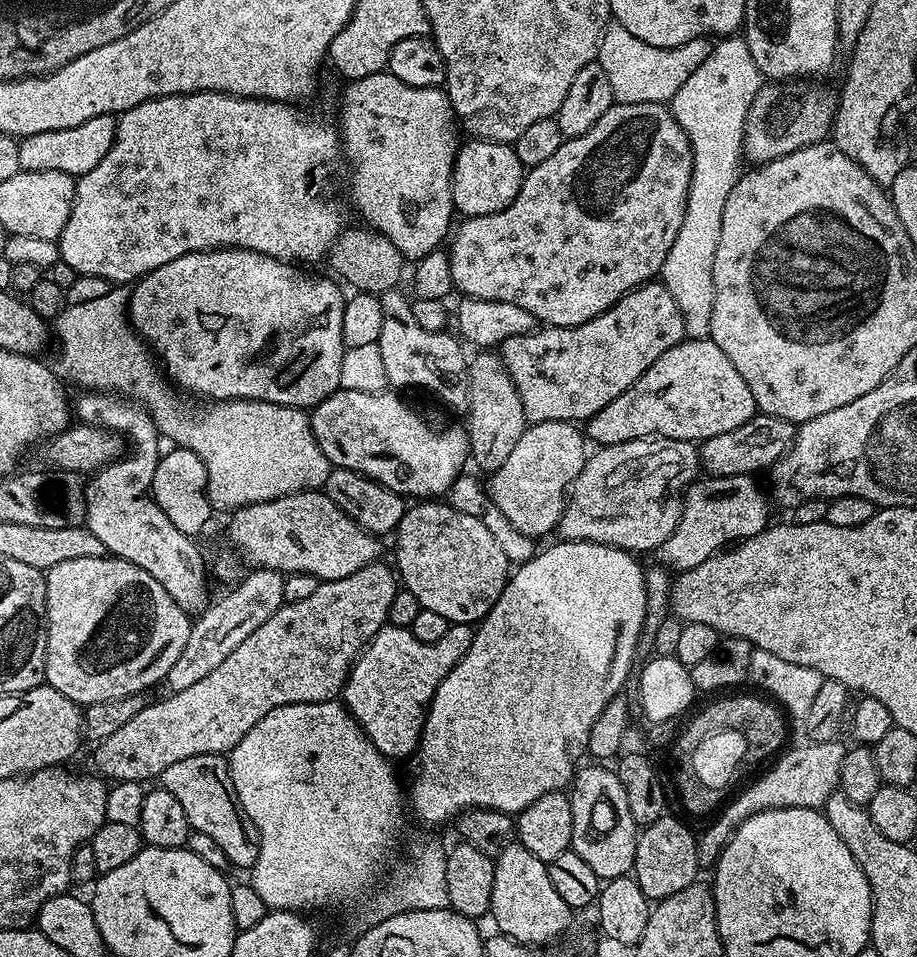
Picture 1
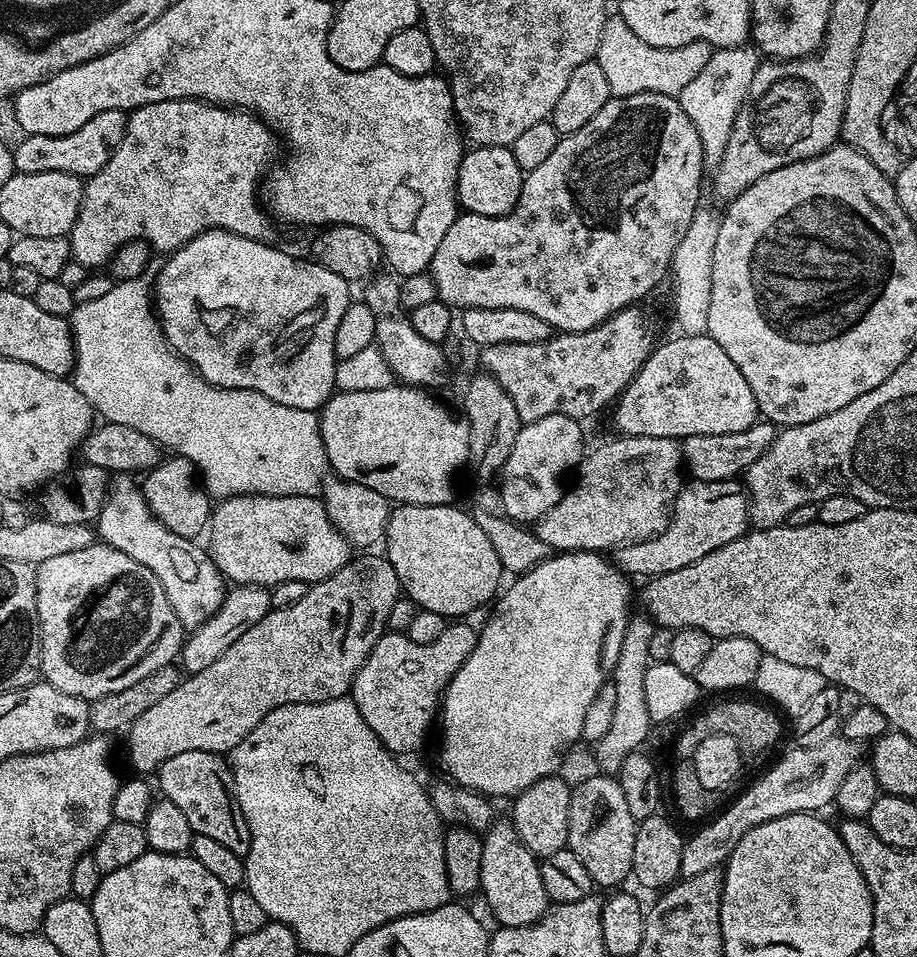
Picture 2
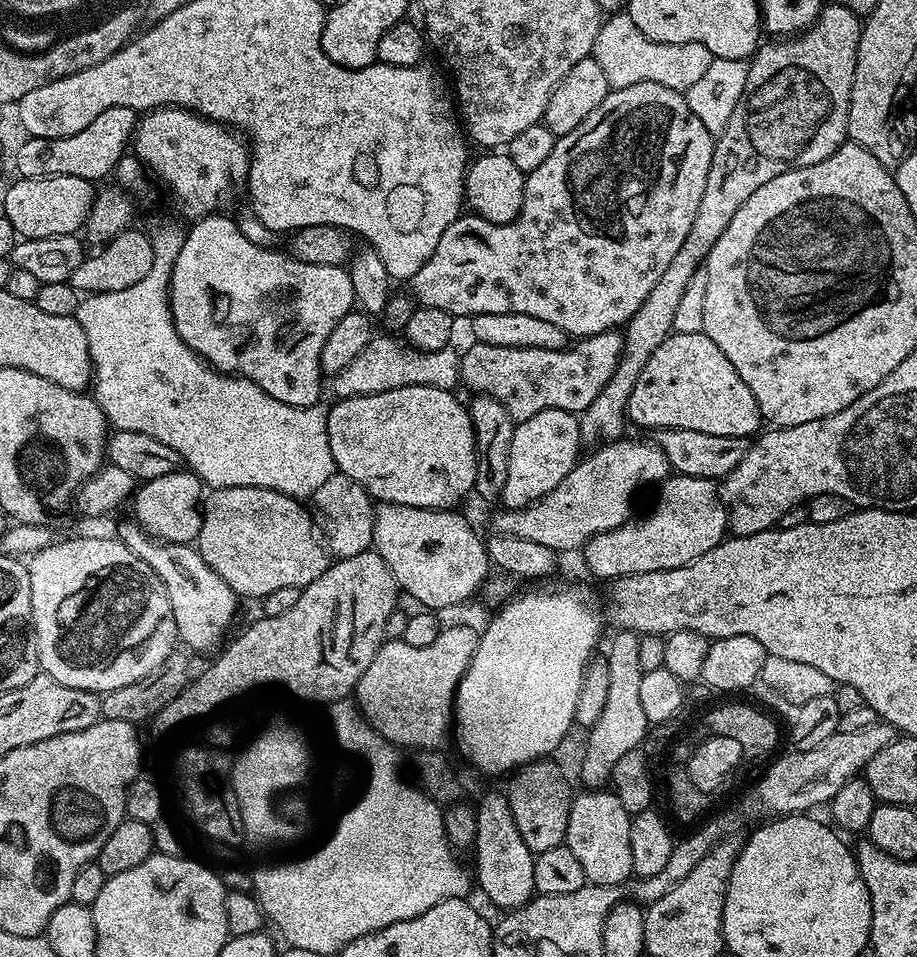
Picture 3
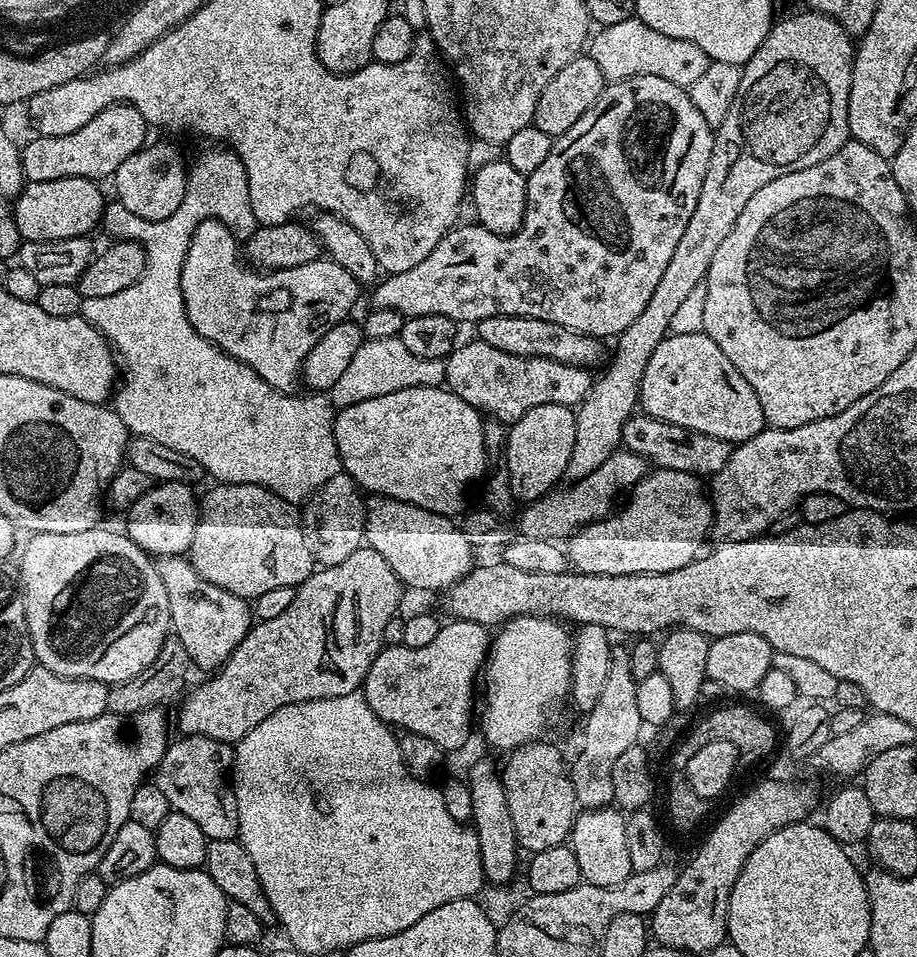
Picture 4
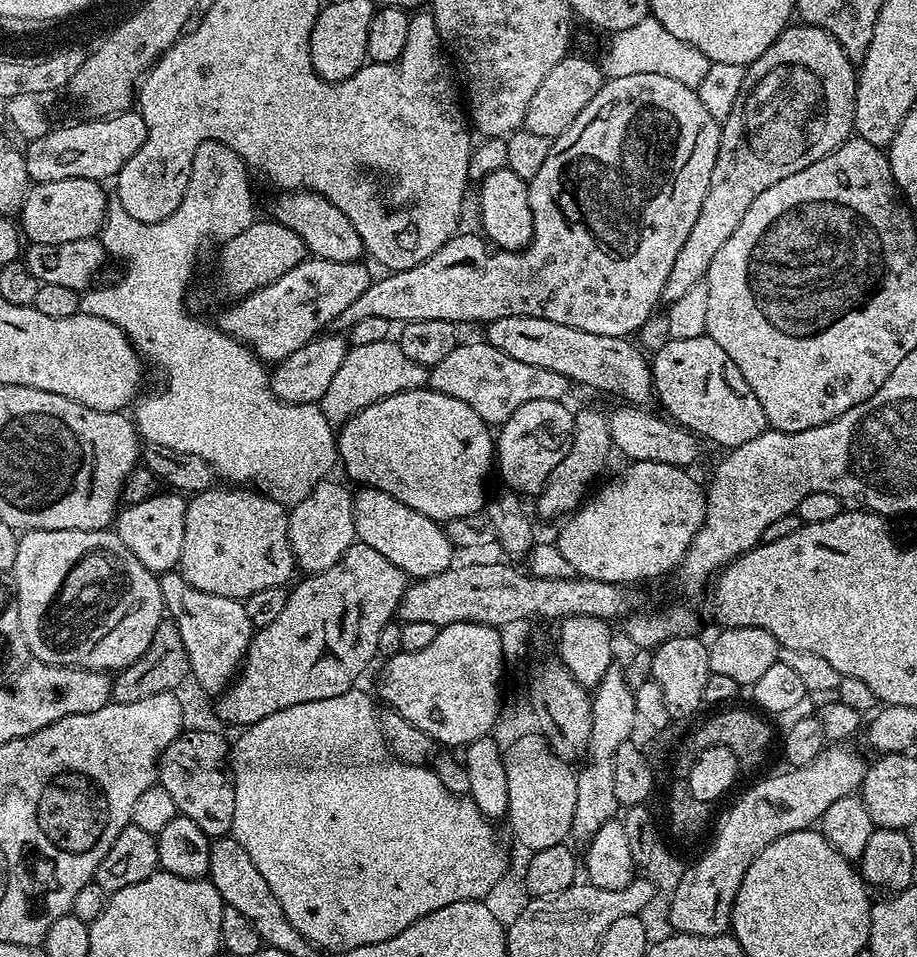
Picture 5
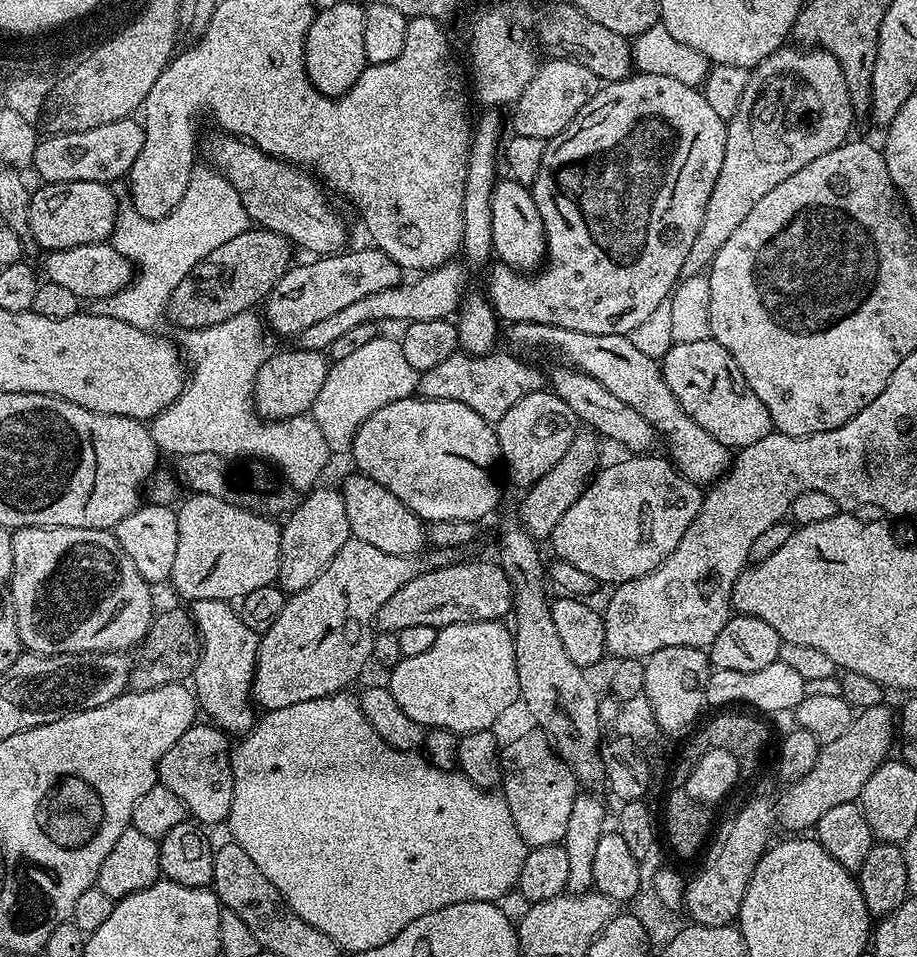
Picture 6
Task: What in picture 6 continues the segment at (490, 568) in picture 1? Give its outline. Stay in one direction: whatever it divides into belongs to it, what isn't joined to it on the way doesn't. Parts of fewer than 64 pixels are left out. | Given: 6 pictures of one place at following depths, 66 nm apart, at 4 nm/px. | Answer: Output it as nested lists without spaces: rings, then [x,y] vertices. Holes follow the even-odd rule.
[[[355,475],[346,477],[344,488],[339,489],[352,536],[362,542],[370,542],[370,546],[378,546],[378,550],[386,550],[386,554],[414,556],[423,553],[426,548],[425,521],[410,511],[397,496],[390,494],[386,486],[374,482],[374,478]]]

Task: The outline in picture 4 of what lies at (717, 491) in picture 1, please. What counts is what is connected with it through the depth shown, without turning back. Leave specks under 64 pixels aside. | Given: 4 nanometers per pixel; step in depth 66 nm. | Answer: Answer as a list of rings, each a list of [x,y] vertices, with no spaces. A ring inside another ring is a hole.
[[[653,467],[631,489],[632,501],[624,509],[568,537],[569,565],[586,574],[666,574],[686,566],[701,555],[704,539],[713,531],[712,502],[700,484],[688,472]]]

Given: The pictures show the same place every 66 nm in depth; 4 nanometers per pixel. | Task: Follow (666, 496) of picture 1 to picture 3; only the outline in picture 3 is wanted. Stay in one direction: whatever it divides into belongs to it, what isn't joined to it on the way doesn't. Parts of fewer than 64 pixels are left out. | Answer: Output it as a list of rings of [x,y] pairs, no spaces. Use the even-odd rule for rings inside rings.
[[[621,438],[601,443],[599,447],[583,457],[566,474],[566,478],[553,492],[543,496],[529,508],[504,508],[492,520],[491,531],[498,536],[513,536],[538,542],[539,545],[548,546],[557,554],[583,549],[588,541],[593,540],[598,534],[606,534],[618,526],[628,523],[632,512],[632,499],[643,490],[647,484],[659,485],[668,479],[670,469],[666,454],[662,454],[659,443],[647,444],[644,440],[628,440]]]

